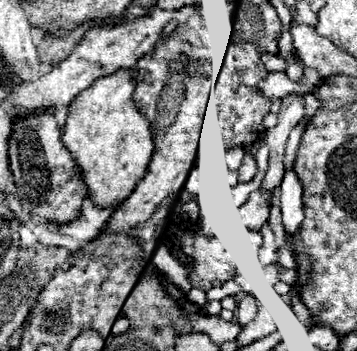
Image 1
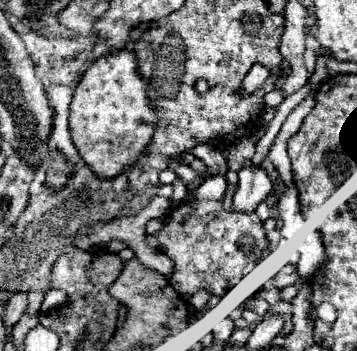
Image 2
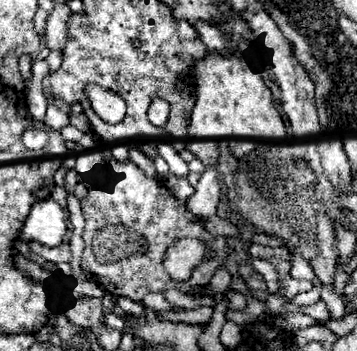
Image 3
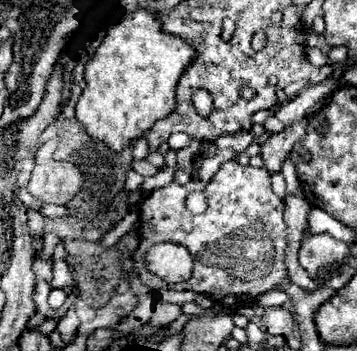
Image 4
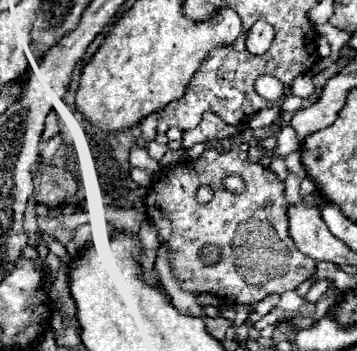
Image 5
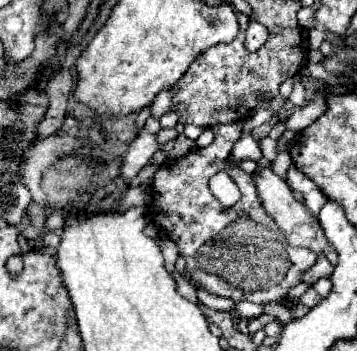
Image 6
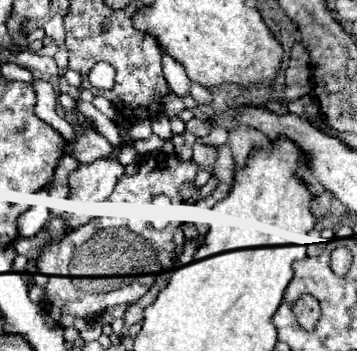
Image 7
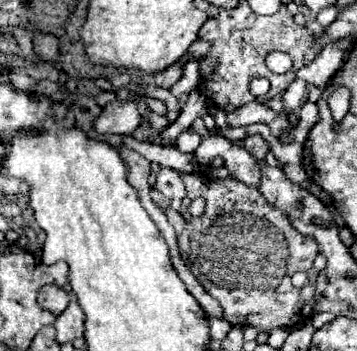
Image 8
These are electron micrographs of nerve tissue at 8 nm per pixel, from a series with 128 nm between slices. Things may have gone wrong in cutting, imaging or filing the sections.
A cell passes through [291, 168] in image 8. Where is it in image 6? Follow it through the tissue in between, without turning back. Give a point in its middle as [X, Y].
[301, 228]

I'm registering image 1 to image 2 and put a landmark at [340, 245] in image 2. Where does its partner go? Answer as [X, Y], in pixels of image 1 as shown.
[340, 238]

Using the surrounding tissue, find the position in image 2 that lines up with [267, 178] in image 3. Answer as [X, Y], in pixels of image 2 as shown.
[83, 186]

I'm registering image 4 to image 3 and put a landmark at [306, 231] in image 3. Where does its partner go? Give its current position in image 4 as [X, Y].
[48, 237]

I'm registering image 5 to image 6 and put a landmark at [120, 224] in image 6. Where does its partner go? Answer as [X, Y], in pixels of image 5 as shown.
[127, 221]

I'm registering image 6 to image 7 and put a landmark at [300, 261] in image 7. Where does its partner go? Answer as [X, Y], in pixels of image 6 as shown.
[54, 266]

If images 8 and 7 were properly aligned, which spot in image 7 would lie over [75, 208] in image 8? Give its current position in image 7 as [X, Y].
[281, 209]

